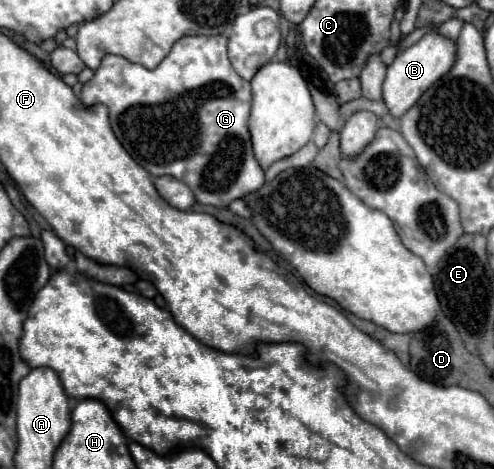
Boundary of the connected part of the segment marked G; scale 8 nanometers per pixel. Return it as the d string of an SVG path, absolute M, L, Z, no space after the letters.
M226 35L182 37L156 69L130 63L120 55L104 55L94 77L84 83L80 93L80 101L86 107L102 103L110 109L112 131L138 165L154 177L170 175L180 179L192 189L198 203L214 207L228 207L234 199L246 197L264 185L264 171L252 155L248 133L250 83L236 75L226 47Z

